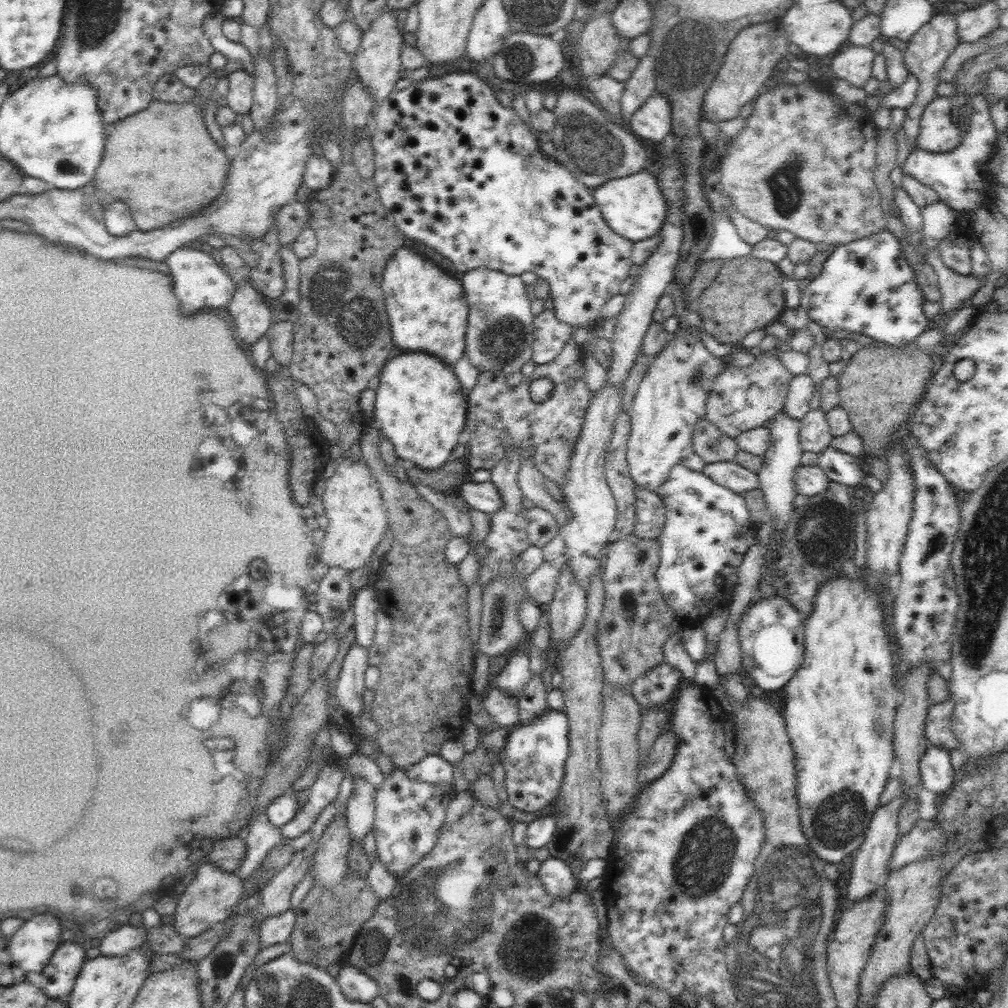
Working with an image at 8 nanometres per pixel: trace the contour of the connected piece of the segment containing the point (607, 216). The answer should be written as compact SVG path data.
M652 168L630 176L610 179L596 186L592 193L604 220L614 232L621 234L624 238L638 242L661 232L669 206Z

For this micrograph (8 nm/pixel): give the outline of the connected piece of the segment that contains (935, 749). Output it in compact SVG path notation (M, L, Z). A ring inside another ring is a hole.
M928 742L919 763L921 783L928 791L940 795L952 788L957 779L950 760L950 752Z

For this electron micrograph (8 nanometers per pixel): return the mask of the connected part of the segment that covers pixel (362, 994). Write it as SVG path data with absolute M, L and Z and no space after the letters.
M345 959L336 979L344 996L350 1000L370 1003L374 997L379 996L377 982L360 967Z

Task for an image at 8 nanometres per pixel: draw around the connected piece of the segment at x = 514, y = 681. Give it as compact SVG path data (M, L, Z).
M524 646L518 647L512 650L510 658L491 687L498 687L516 697L526 686L532 673L529 663L529 650Z

